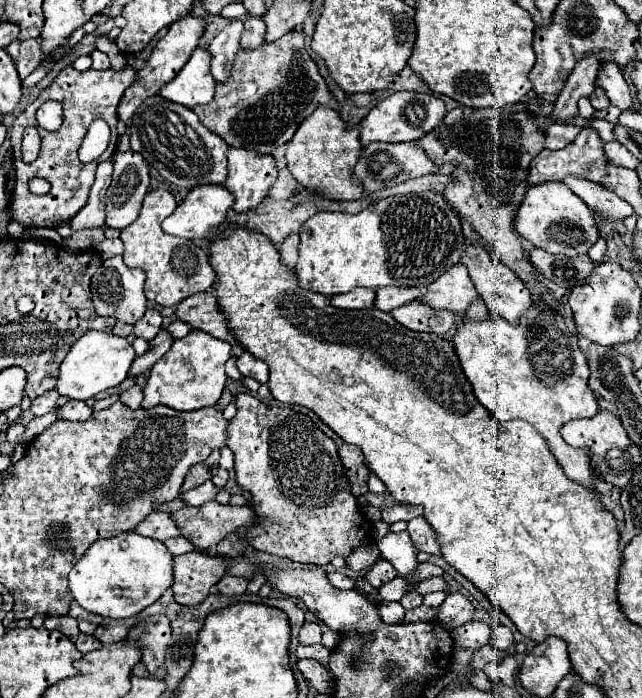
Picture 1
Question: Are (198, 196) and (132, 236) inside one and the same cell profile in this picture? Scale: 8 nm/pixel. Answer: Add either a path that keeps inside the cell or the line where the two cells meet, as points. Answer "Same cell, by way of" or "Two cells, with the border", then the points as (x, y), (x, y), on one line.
Two cells, with the border (179, 201), (175, 211), (163, 221), (163, 231), (169, 233), (169, 235), (193, 240)

